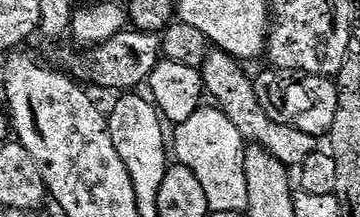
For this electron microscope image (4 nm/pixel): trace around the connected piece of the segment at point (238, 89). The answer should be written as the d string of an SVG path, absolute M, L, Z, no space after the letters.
M219 49L211 50L206 61L200 68L207 96L220 108L226 117L233 122L234 127L242 133L244 139L252 145L262 147L274 154L278 161L290 169L299 168L302 161L307 159L311 153L319 150L319 138L312 134L303 133L294 129L293 126L282 125L262 109L253 78L246 75L241 68L241 62L232 55Z

